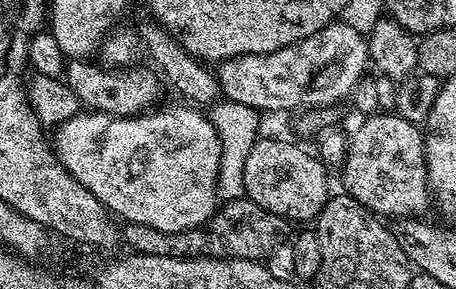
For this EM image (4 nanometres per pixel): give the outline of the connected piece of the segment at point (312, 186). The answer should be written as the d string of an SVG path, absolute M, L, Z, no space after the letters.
M264 136L258 139L246 158L243 168L245 195L259 207L289 222L306 224L319 217L331 198L328 173L327 165L317 155L311 155L292 142Z

